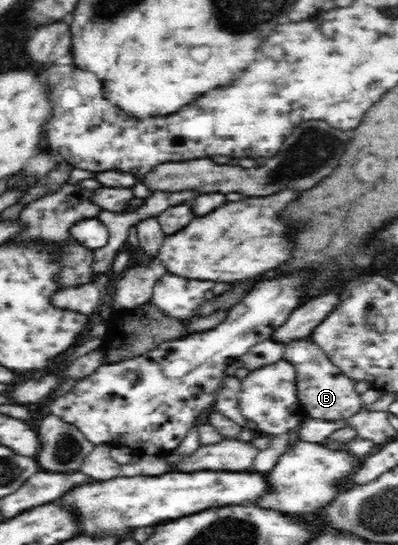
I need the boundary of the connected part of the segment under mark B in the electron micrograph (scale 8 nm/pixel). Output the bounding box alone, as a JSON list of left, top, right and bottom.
[284,340,363,422]

